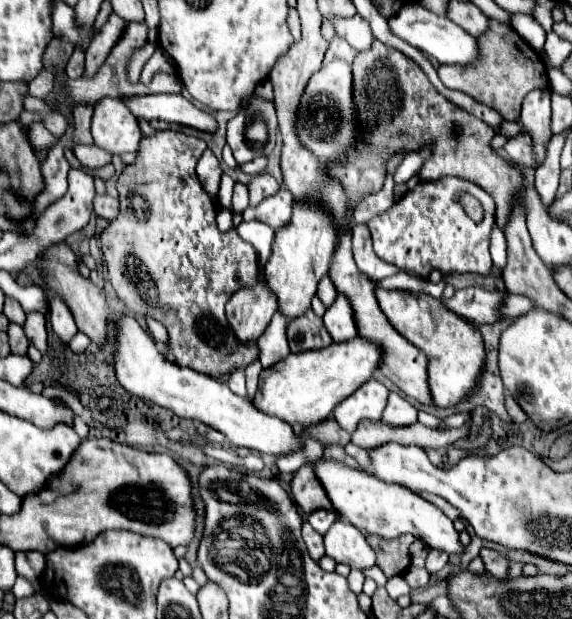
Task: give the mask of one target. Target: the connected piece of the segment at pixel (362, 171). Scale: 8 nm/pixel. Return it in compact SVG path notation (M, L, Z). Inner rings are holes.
M377 39L375 45L371 45L371 49L355 55L353 83L355 83L357 117L367 127L371 127L363 141L369 141L371 145L365 143L363 147L357 147L355 151L347 153L347 157L339 165L329 167L329 171L345 185L345 193L349 199L349 213L353 211L355 201L383 187L385 181L383 163L393 153L399 153L403 149L417 151L421 145L431 143L433 155L419 169L421 181L433 181L443 175L475 181L493 195L497 205L497 223L501 229L505 227L511 201L515 201L517 195L521 193L521 173L519 169L503 161L489 147L489 141L493 139L495 133L485 121L477 119L475 115L463 111L461 107L445 99L431 85L423 69L415 65L415 61L411 61L407 55L399 53L393 47L383 45ZM453 123L459 123L463 127L459 137L455 137L451 131Z

